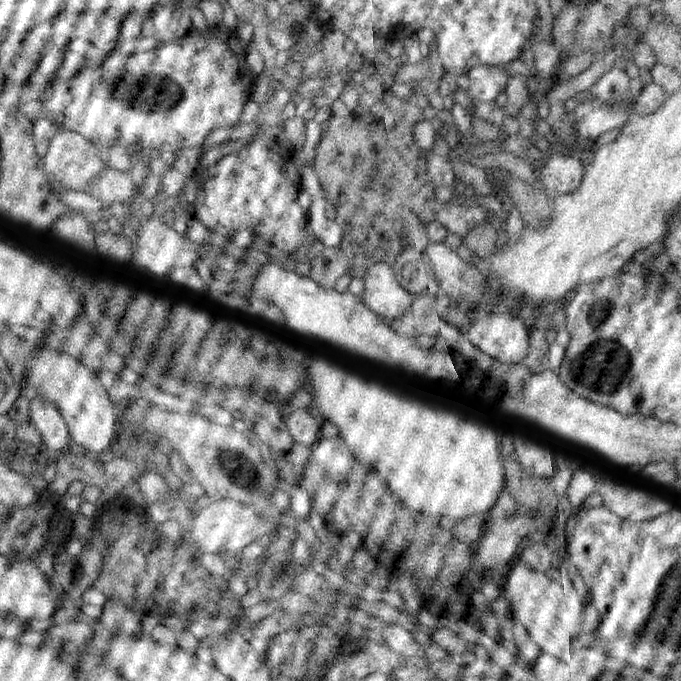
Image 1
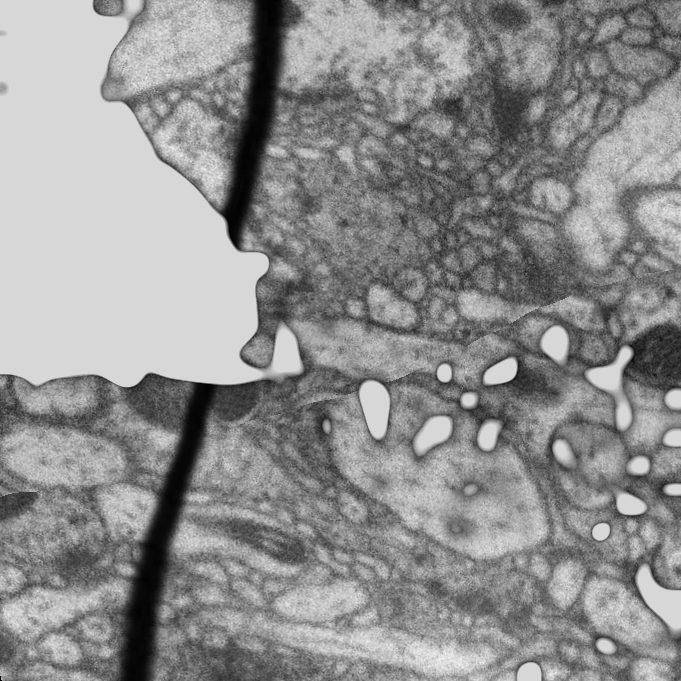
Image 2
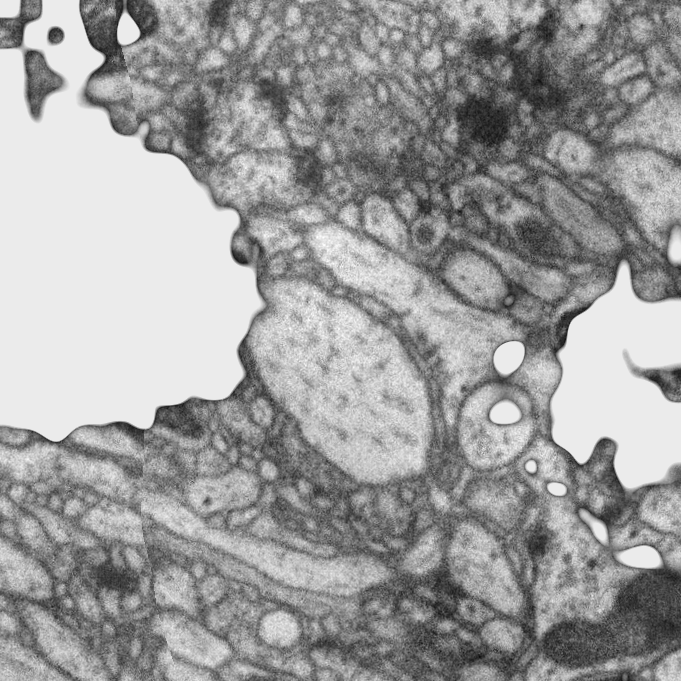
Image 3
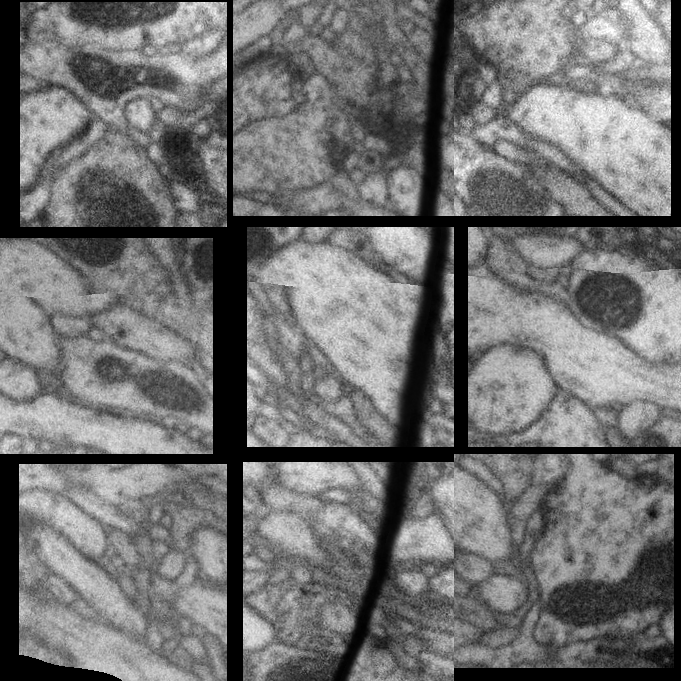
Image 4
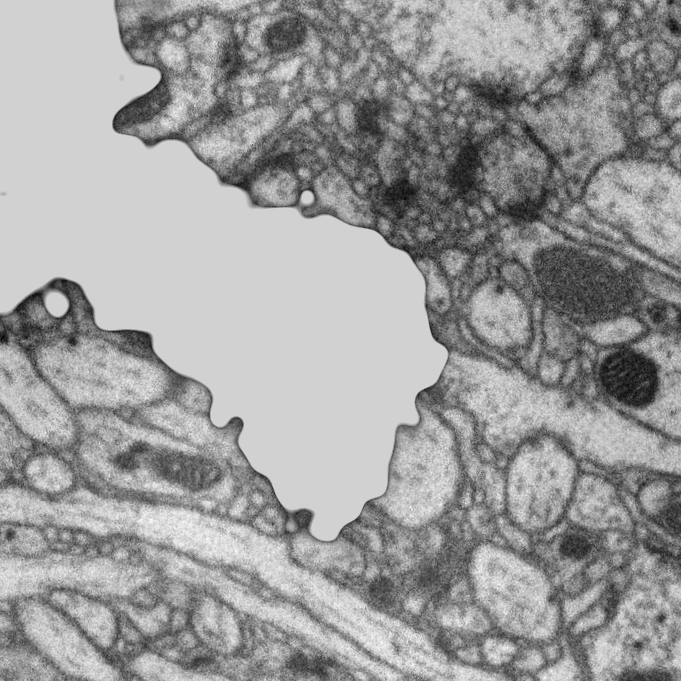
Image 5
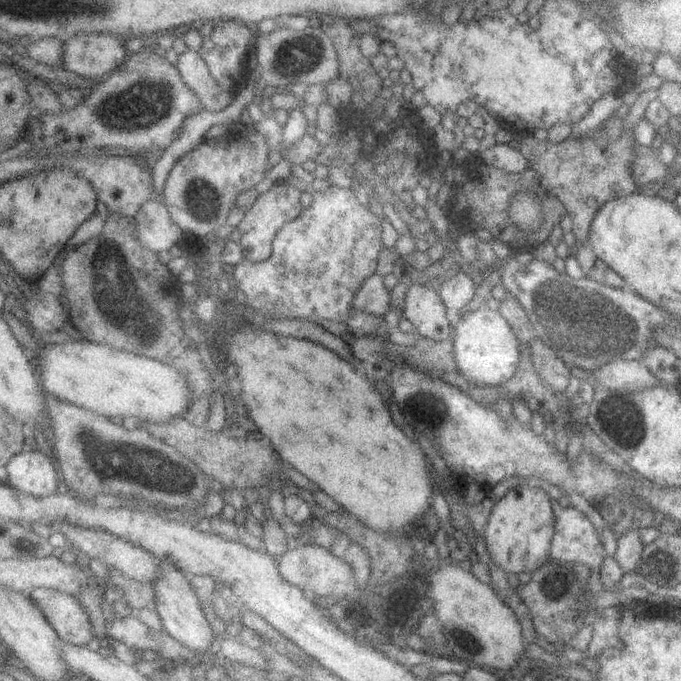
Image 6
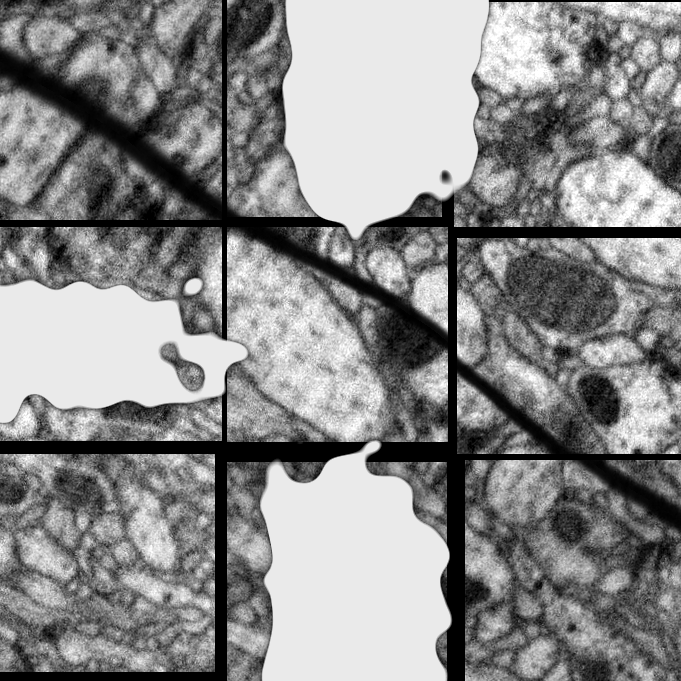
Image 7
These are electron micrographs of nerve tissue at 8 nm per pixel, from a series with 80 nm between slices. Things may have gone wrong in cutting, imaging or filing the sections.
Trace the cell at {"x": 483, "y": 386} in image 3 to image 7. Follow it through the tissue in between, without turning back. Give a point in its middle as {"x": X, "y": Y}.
{"x": 523, "y": 486}

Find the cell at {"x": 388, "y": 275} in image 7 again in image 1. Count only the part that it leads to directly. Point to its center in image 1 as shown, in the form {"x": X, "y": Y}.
{"x": 381, "y": 294}

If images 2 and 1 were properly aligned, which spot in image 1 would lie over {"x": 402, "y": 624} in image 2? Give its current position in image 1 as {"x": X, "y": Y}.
{"x": 315, "y": 560}

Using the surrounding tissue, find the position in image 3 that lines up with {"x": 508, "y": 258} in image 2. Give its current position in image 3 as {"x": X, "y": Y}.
{"x": 503, "y": 199}

